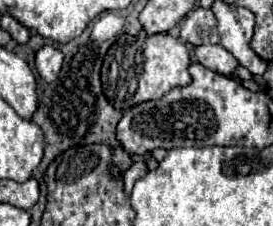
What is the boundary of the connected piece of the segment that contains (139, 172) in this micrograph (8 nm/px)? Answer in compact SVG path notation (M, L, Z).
M145 161L133 163L133 165L125 171L125 175L123 175L123 181L125 181L125 191L129 193L129 191L133 189L133 183L135 183L137 179L145 177L145 175L147 175L147 163L145 163Z

